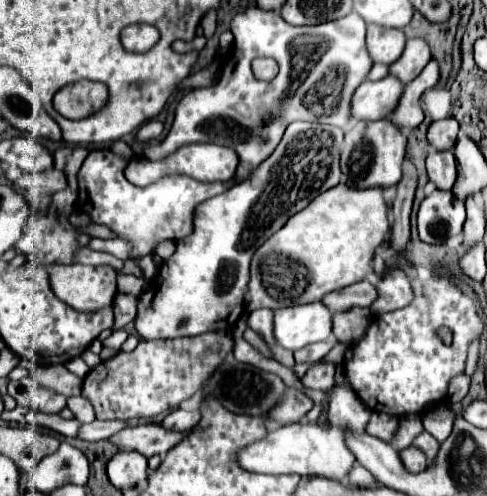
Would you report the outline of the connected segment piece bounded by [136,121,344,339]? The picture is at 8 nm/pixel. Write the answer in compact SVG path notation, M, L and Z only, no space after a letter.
M294 121L288 125L280 145L274 153L242 183L234 185L220 197L212 197L196 207L194 213L194 233L176 243L176 253L162 263L156 279L138 297L136 329L142 339L174 339L174 337L194 337L206 331L226 331L236 325L242 315L244 293L248 289L248 267L254 251L284 223L310 205L320 193L336 187L340 183L340 149L344 133L332 125Z

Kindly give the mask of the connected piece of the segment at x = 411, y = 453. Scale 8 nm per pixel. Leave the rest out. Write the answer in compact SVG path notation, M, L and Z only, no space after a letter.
M408 447L408 449L402 449L400 451L400 459L406 467L406 471L410 473L420 473L422 469L426 469L426 457L420 449L416 447Z

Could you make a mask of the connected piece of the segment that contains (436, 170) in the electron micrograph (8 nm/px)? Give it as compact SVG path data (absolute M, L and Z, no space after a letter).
M450 149L432 151L426 157L426 169L428 169L430 181L434 181L438 189L452 189L456 181L456 157Z

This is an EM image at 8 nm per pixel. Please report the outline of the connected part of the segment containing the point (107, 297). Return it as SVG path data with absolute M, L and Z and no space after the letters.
M50 265L52 291L76 311L98 311L116 297L116 271L112 267Z

